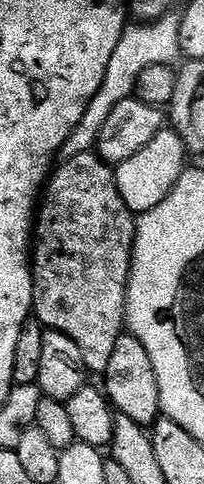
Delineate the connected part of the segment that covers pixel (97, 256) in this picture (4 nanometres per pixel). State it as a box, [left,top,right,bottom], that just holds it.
[31,150,137,373]

